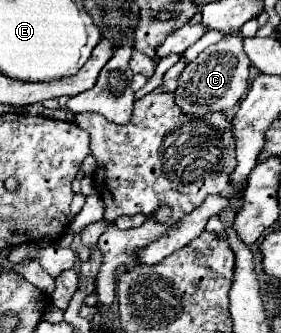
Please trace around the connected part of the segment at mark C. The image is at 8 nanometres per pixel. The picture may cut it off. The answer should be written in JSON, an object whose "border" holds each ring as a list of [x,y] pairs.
{"border":[[[235,35],[223,37],[219,43],[207,47],[199,57],[183,69],[179,75],[179,85],[175,89],[175,103],[183,113],[203,115],[209,111],[227,111],[233,109],[245,95],[249,85],[249,67],[251,61],[243,51],[243,43]]]}

